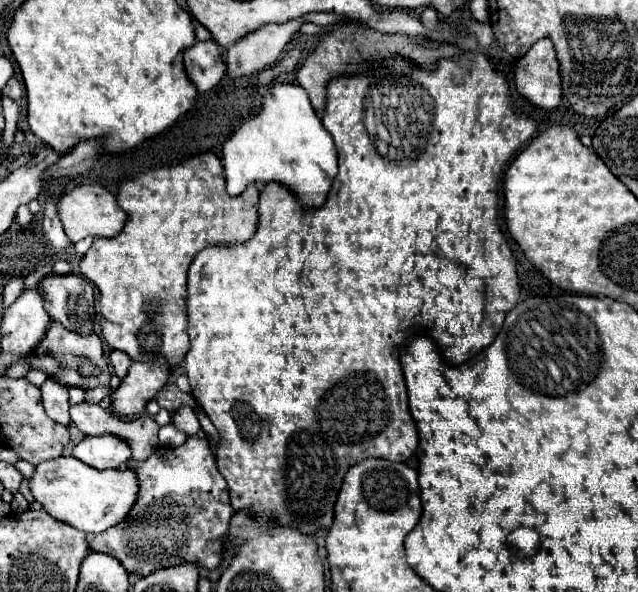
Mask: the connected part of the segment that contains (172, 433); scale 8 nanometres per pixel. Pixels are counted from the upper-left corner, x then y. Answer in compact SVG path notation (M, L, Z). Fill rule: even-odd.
M166 425L166 427L160 427L160 445L166 445L166 447L178 447L178 445L184 445L184 441L188 439L186 433L180 433L174 425Z

